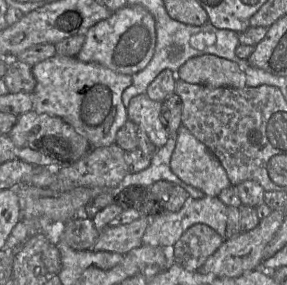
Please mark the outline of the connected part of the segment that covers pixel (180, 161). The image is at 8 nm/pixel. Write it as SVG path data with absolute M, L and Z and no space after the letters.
M183 125L177 132L170 167L183 182L207 196L218 197L223 189L232 185L217 157Z

